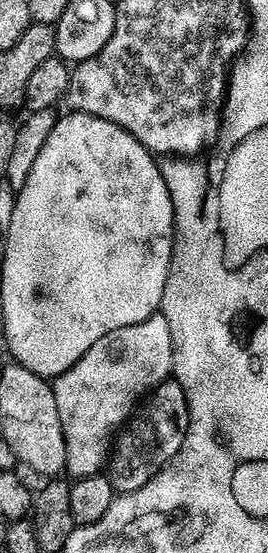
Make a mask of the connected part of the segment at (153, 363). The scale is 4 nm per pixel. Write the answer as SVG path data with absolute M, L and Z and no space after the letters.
M159 312L150 319L144 321L143 323L138 323L136 325L132 325L130 327L120 328L120 330L114 330L114 332L110 332L110 334L106 334L104 338L100 338L88 350L88 352L81 358L70 370L66 370L63 375L59 376L53 381L52 384L52 392L55 396L55 402L58 410L58 414L61 418L61 428L62 435L65 438L65 446L66 446L66 464L65 471L69 474L69 472L73 475L72 478L76 480L80 480L83 478L97 477L106 467L109 458L108 452L108 436L110 436L110 428L114 426L114 424L118 424L124 419L124 414L122 412L128 412L128 410L136 410L139 400L142 397L145 397L148 393L151 393L153 390L160 388L165 382L166 378L169 379L170 373L174 371L174 342L171 340L171 328L167 322L167 318L165 314Z

